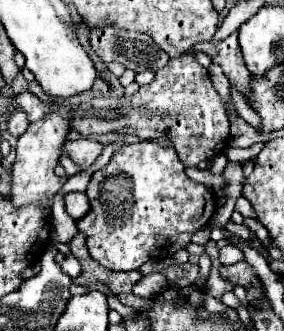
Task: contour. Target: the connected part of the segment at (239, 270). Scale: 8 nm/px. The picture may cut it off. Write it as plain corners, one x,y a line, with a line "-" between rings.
238,262
238,264
232,264
232,266
222,266
220,268
220,276
232,284
240,284
244,288
258,282
258,276
254,272
254,268
248,264
248,262

